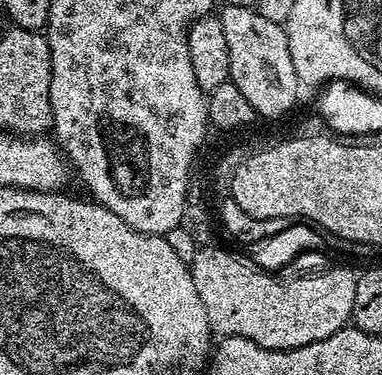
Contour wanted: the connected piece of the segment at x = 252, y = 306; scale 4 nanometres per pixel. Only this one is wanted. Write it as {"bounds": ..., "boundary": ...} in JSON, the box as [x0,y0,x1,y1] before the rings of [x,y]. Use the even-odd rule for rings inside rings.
{"bounds":[189,246,357,350],"boundary":[[[203,246],[198,249],[199,253],[195,257],[190,257],[189,267],[193,286],[197,286],[197,294],[201,298],[201,303],[205,305],[205,314],[209,314],[212,333],[220,337],[240,336],[249,338],[257,342],[257,346],[262,348],[272,348],[273,350],[289,350],[297,346],[309,346],[309,342],[321,342],[321,338],[329,338],[329,334],[337,334],[337,330],[348,327],[351,315],[353,314],[353,298],[357,298],[357,276],[347,268],[331,268],[328,272],[323,272],[320,276],[299,276],[296,280],[278,280],[279,276],[270,271],[262,269],[257,262],[251,260],[247,254],[238,256],[235,252],[230,252],[227,248],[215,248],[216,246]]]}

